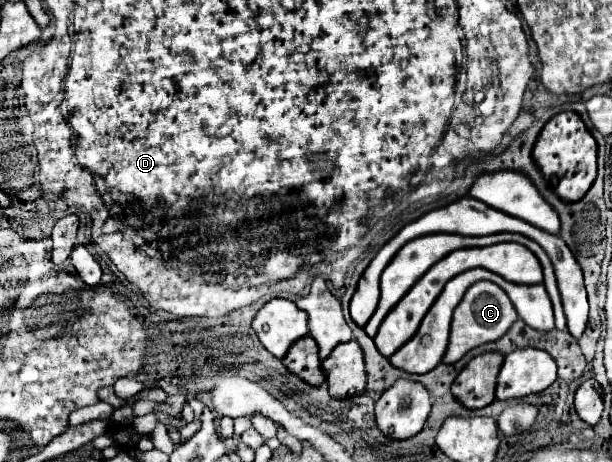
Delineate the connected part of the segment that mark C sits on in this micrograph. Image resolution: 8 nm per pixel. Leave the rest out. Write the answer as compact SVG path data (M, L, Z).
M477 281L475 285L469 287L469 291L465 293L465 297L461 299L461 303L457 305L457 309L453 313L451 337L449 337L447 351L443 355L443 363L447 363L447 365L457 363L467 351L471 351L483 343L501 339L515 321L517 321L517 311L513 307L513 303L509 301L507 293L495 283Z

